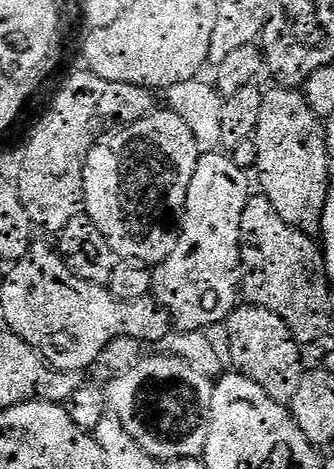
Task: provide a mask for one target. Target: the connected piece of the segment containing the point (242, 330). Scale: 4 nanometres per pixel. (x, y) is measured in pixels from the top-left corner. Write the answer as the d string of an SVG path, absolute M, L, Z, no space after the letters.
M240 305L228 316L228 351L227 358L239 374L250 381L262 385L262 389L276 403L290 405L294 401L294 393L298 393L298 385L306 374L306 366L300 360L301 344L292 336L286 321L278 317L270 309Z

